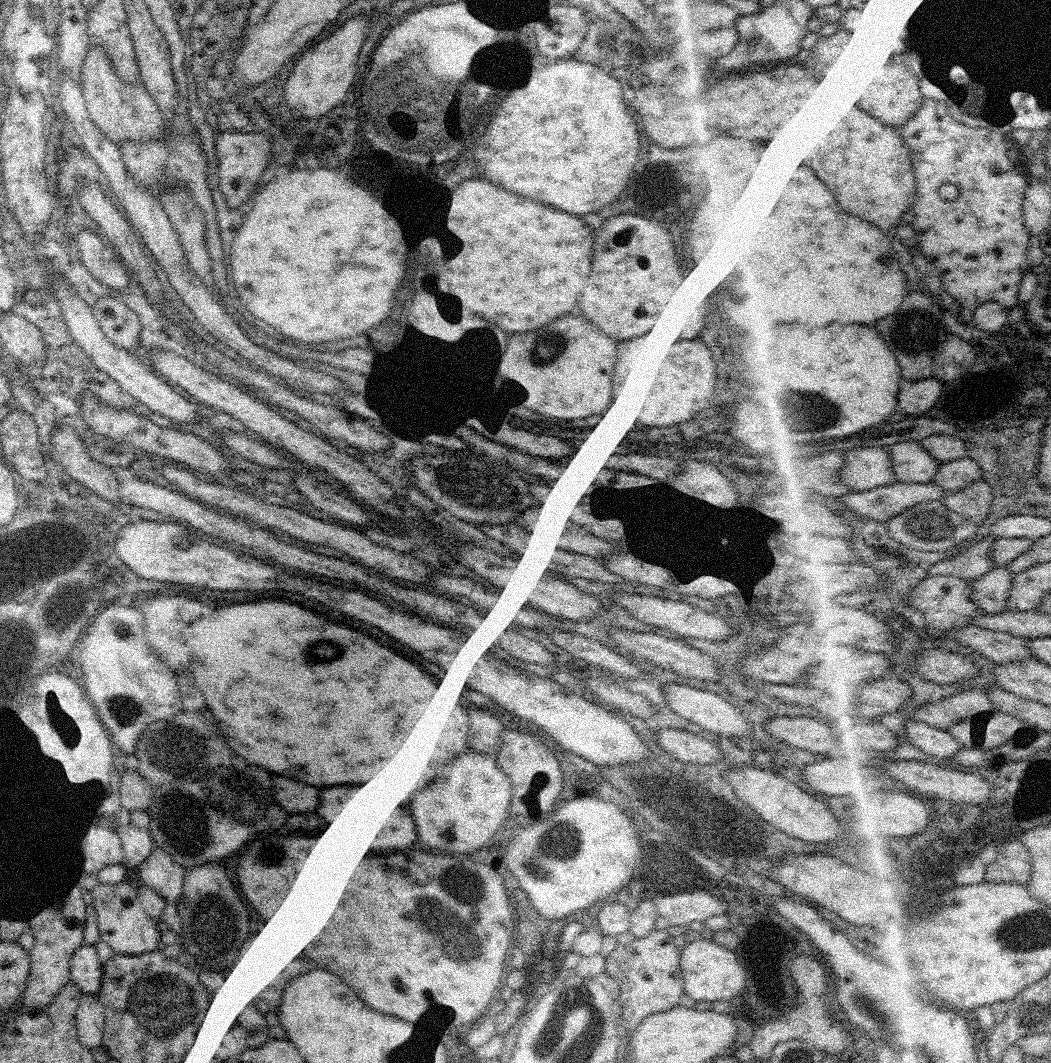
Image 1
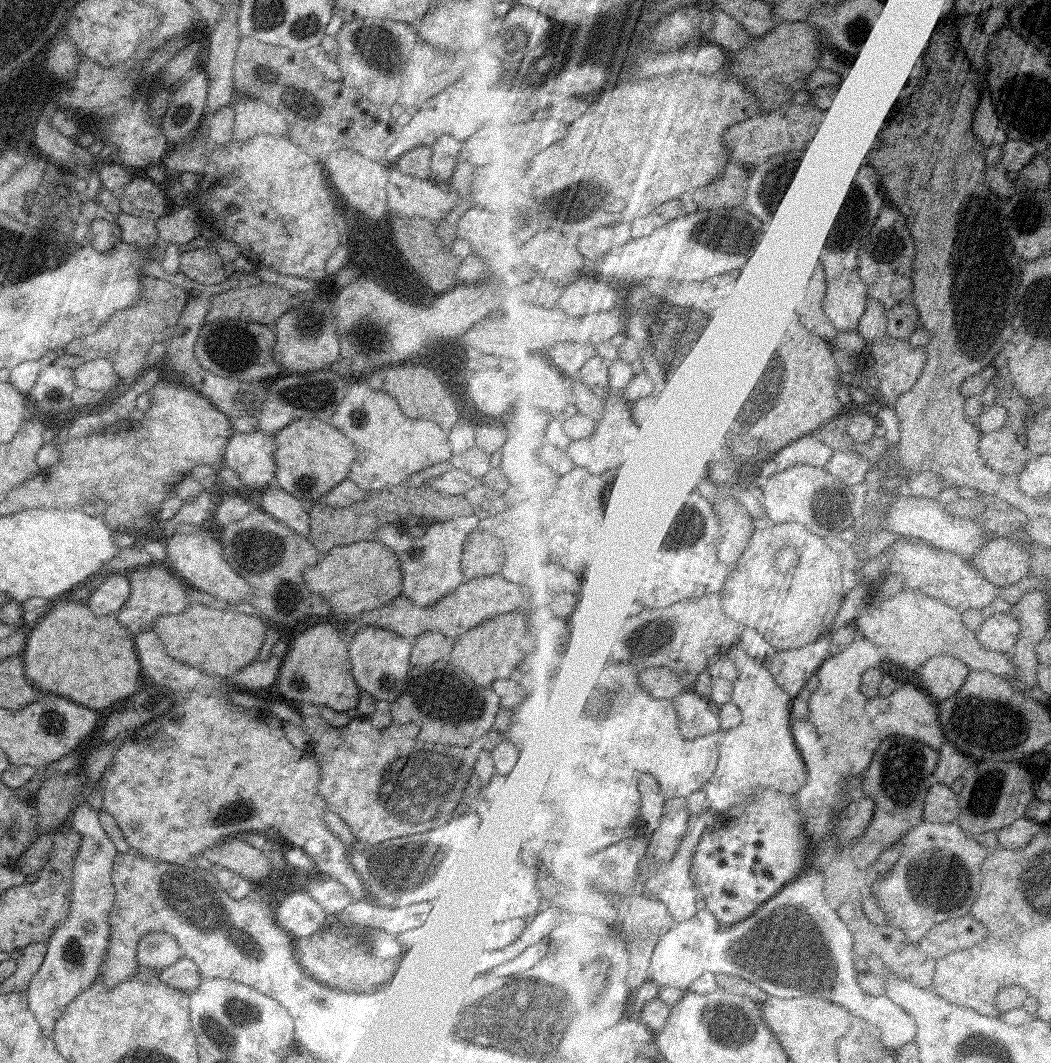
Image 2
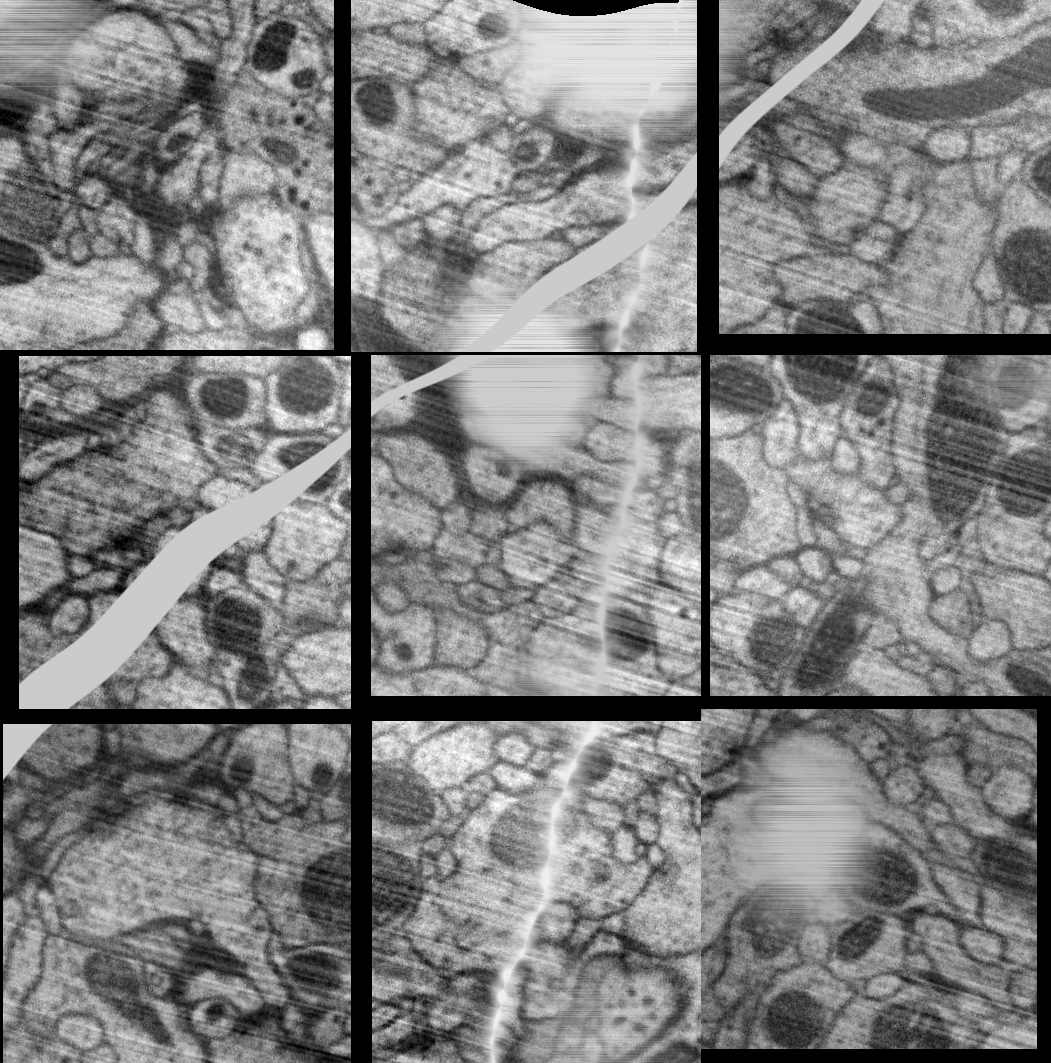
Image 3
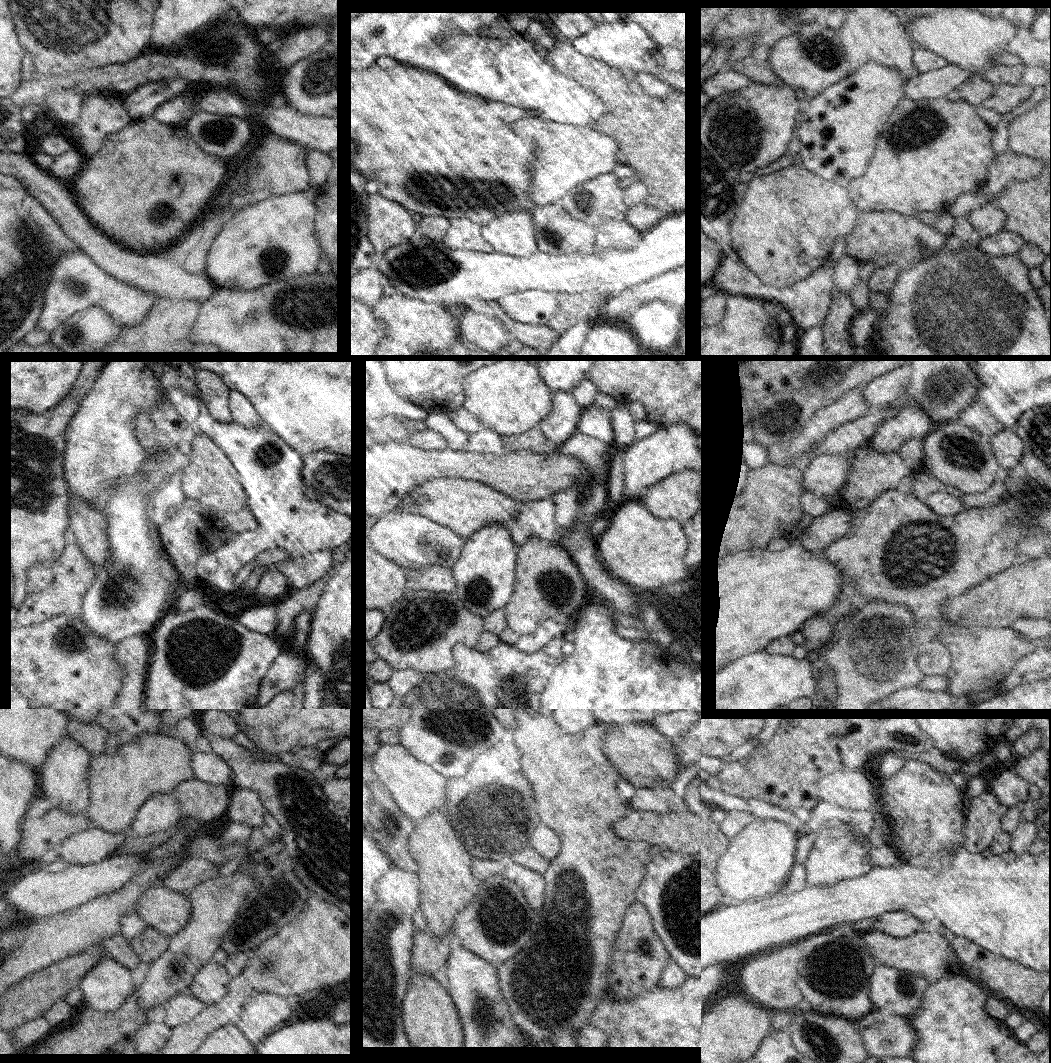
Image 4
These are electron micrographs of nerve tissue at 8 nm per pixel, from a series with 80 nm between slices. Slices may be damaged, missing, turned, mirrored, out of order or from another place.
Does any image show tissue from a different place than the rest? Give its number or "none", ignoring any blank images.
1

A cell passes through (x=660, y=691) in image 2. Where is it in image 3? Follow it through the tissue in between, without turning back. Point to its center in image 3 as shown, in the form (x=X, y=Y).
(x=610, y=816)

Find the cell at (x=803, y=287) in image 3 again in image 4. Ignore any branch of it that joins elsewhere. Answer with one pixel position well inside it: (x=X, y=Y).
(x=689, y=833)

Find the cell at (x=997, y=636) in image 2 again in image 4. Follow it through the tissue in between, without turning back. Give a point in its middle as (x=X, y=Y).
(x=209, y=985)

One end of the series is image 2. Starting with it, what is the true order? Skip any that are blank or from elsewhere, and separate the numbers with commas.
2, 3, 4

